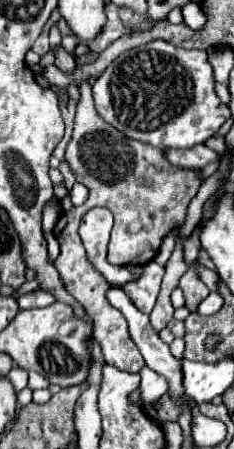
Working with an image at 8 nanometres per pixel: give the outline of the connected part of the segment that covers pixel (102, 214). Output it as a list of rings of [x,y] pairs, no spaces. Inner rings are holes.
[[[93,208],[83,216],[81,222],[81,240],[85,244],[89,262],[99,270],[101,268],[101,250],[105,250],[105,260],[107,260],[107,242],[109,242],[109,232],[113,226],[113,216],[107,208]]]

